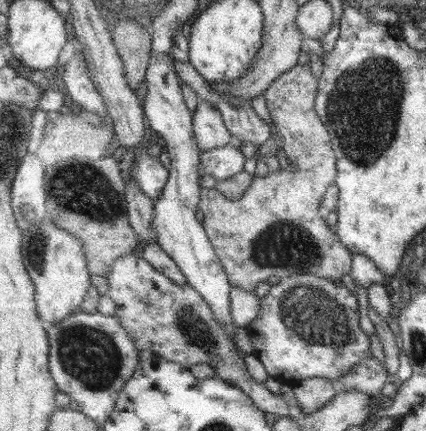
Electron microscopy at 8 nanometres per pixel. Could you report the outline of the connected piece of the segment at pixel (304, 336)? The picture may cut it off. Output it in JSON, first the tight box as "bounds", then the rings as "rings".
{"bounds":[245,273,370,385],"rings":[[[304,273],[304,275],[294,275],[290,278],[281,279],[278,284],[270,286],[268,294],[265,297],[259,299],[258,314],[256,315],[257,316],[245,326],[252,345],[252,354],[258,358],[258,361],[261,361],[264,370],[266,370],[266,374],[276,378],[282,384],[291,385],[301,380],[306,380],[307,378],[324,378],[324,380],[330,380],[330,382],[338,384],[338,380],[340,380],[342,374],[346,374],[348,370],[352,370],[352,367],[356,366],[356,363],[370,355],[370,352],[368,352],[369,336],[358,326],[357,301],[355,297],[351,295],[350,291],[338,282],[334,283],[333,281],[328,281],[328,279],[322,279],[322,277],[312,277],[306,275],[306,273]]]}

